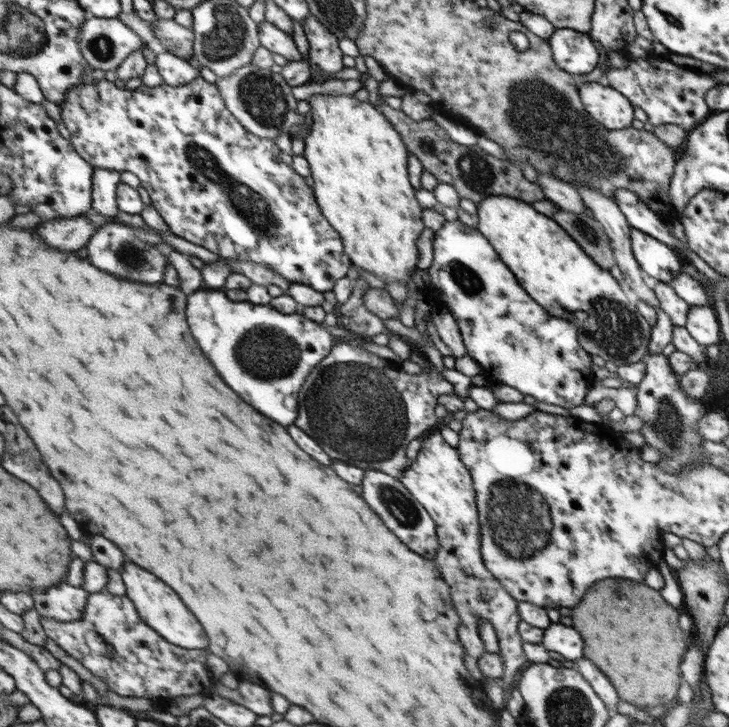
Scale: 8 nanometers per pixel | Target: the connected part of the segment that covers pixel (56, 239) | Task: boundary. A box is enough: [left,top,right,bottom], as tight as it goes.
[38,215,98,252]

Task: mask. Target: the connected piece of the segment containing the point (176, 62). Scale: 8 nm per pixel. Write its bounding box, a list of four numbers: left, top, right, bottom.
[156,49,199,86]

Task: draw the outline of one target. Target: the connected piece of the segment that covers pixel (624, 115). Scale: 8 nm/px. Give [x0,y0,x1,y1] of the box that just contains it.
[581,81,634,130]

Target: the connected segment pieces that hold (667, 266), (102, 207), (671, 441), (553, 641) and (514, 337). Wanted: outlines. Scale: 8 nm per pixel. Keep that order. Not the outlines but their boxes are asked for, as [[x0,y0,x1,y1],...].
[[631,228,683,283],[93,168,122,220],[637,358,710,473],[542,622,582,660],[427,219,594,412]]

